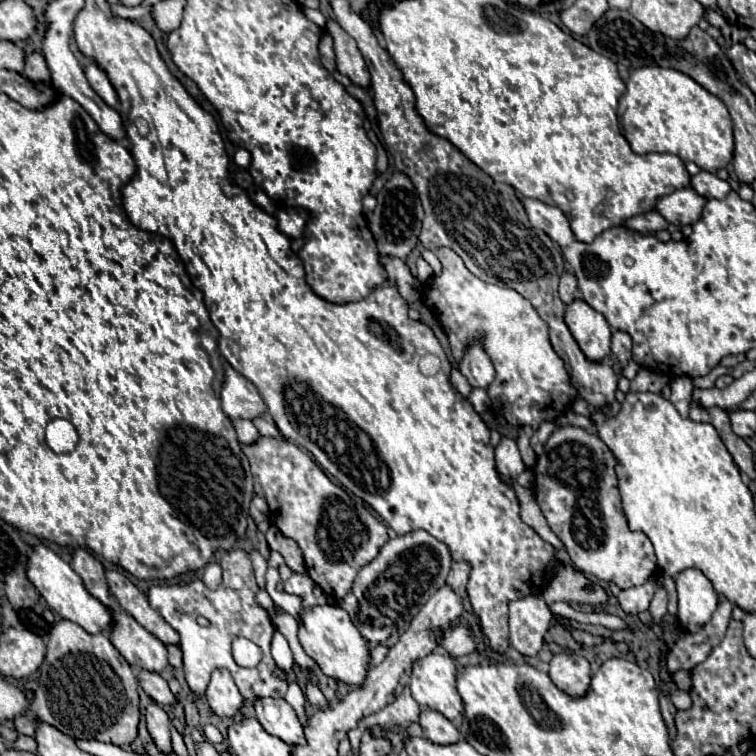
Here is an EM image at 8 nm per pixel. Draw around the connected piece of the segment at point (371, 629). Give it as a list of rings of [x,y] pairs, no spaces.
[[[413,530],[405,536],[389,540],[375,560],[359,570],[349,594],[335,600],[335,604],[349,614],[351,622],[367,642],[389,644],[395,636],[409,628],[421,606],[435,590],[439,590],[439,586],[445,584],[451,562],[453,558],[445,542],[425,530]]]

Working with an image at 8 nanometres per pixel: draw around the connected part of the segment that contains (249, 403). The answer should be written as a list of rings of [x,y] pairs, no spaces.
[[[225,360],[225,380],[221,388],[221,408],[229,418],[255,418],[265,412],[265,402],[259,396],[257,388],[243,378],[237,370],[233,370]]]

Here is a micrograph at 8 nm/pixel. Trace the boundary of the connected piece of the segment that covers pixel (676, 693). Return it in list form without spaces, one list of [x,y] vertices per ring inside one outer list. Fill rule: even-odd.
[[[673,690],[671,692],[671,700],[673,700],[673,704],[675,704],[677,710],[689,710],[691,708],[691,698],[683,690]]]

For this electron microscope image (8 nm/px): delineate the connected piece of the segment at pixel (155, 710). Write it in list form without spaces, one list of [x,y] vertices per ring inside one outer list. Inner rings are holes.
[[[151,702],[145,710],[145,720],[147,720],[147,730],[153,738],[153,742],[163,750],[163,752],[171,752],[171,736],[169,736],[169,716],[167,712]]]

